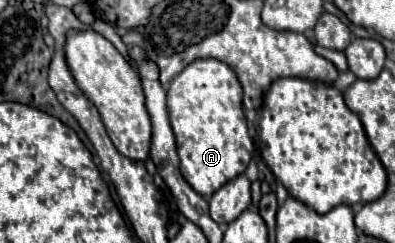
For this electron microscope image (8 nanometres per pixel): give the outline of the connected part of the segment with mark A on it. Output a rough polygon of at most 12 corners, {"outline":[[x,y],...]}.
{"outline":[[192,61],[168,87],[180,173],[204,199],[254,145],[226,63]]}

